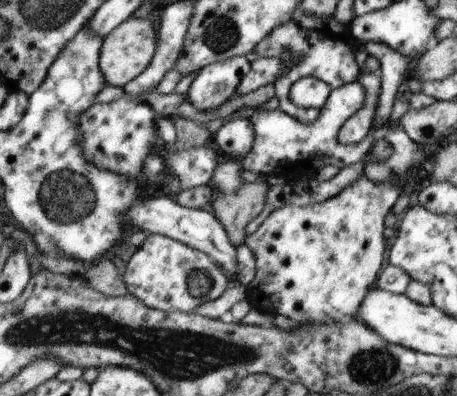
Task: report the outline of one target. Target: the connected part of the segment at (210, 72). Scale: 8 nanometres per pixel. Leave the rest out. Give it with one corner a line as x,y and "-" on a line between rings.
246,56
209,64
197,73
187,100
200,111
218,108
237,94
238,86
250,68
252,63

